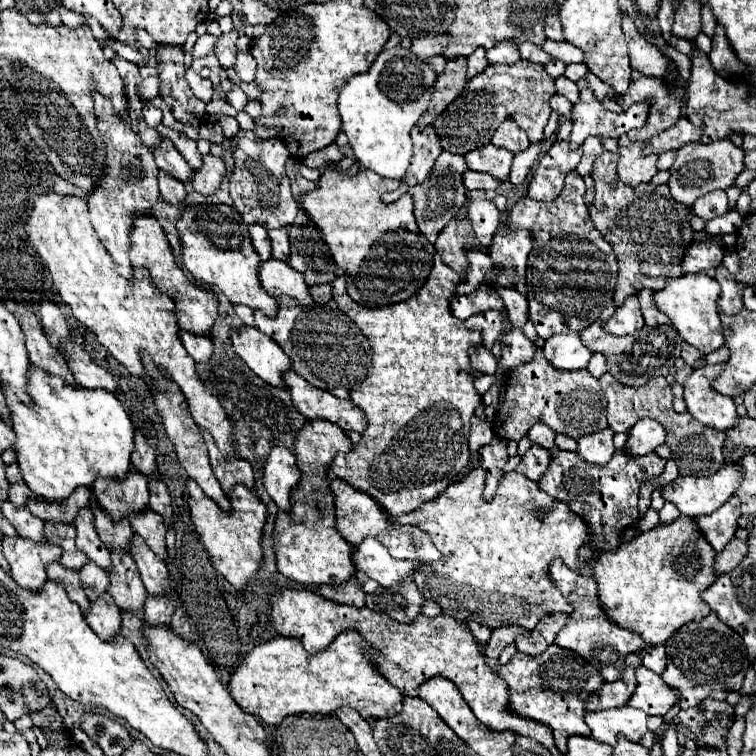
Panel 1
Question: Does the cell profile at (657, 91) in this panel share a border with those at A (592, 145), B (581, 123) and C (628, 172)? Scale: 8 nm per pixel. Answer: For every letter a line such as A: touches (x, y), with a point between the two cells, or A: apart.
A: apart
B: touches (646, 118)
C: touches (635, 140)

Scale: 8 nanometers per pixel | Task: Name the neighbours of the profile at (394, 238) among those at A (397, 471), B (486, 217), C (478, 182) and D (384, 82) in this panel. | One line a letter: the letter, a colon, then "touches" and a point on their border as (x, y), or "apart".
A: touches (394, 302)
B: apart
C: apart
D: touches (380, 174)

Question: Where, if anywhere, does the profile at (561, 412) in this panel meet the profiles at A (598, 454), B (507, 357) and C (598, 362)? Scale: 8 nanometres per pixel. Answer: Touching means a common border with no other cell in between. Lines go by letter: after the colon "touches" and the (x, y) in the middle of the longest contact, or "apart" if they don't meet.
A: touches (592, 433)
B: touches (527, 361)
C: touches (592, 375)

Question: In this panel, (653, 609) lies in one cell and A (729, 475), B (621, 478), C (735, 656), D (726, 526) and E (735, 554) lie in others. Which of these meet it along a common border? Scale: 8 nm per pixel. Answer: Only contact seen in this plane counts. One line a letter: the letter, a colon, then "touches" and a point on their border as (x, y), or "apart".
A: touches (687, 515)
B: touches (609, 549)
C: touches (687, 623)
D: touches (704, 536)
E: touches (713, 565)

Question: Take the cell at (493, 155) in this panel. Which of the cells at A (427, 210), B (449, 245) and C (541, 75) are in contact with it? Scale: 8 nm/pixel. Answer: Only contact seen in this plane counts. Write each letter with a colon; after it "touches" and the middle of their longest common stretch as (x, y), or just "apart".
A: touches (466, 161)
B: apart
C: touches (477, 147)

